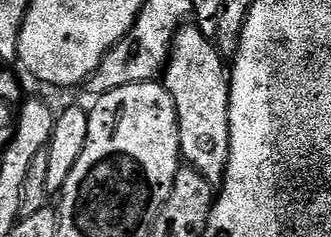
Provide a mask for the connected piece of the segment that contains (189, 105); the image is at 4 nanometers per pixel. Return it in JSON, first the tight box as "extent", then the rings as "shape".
{"extent":[162,24,230,187],"shape":[[[185,24],[176,32],[168,63],[164,66],[162,83],[166,91],[174,99],[174,107],[178,111],[178,131],[180,132],[180,156],[191,168],[196,169],[213,187],[219,186],[224,180],[224,172],[228,170],[230,159],[230,80],[225,58],[220,56],[219,49],[195,24]]]}

